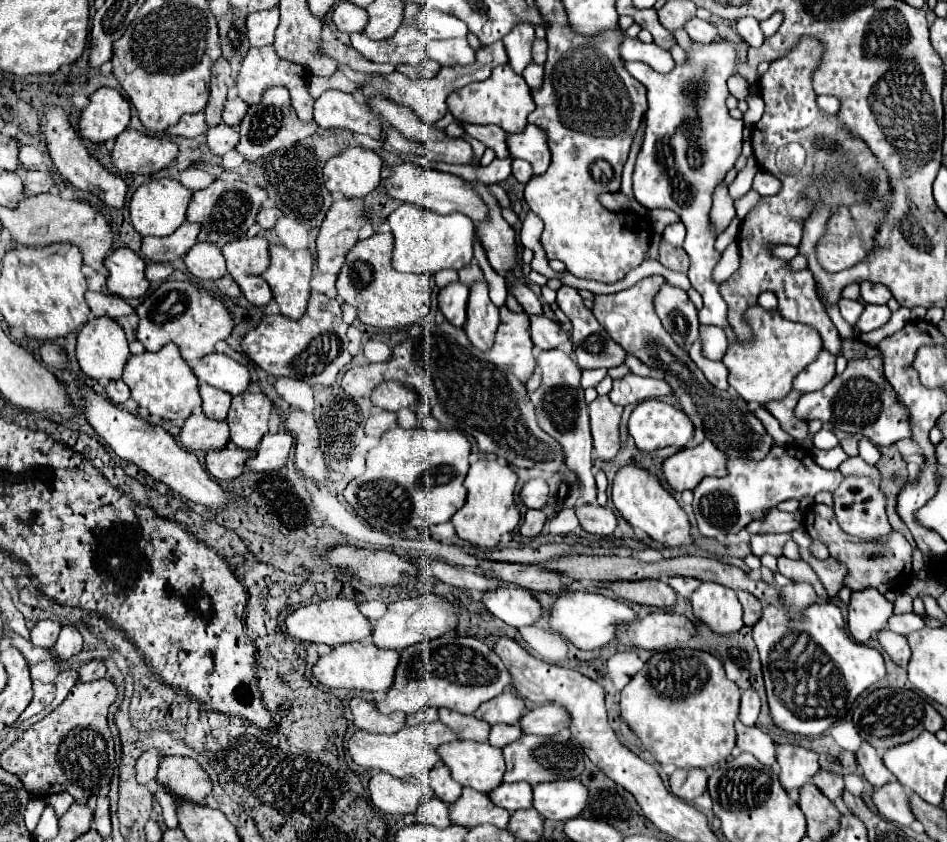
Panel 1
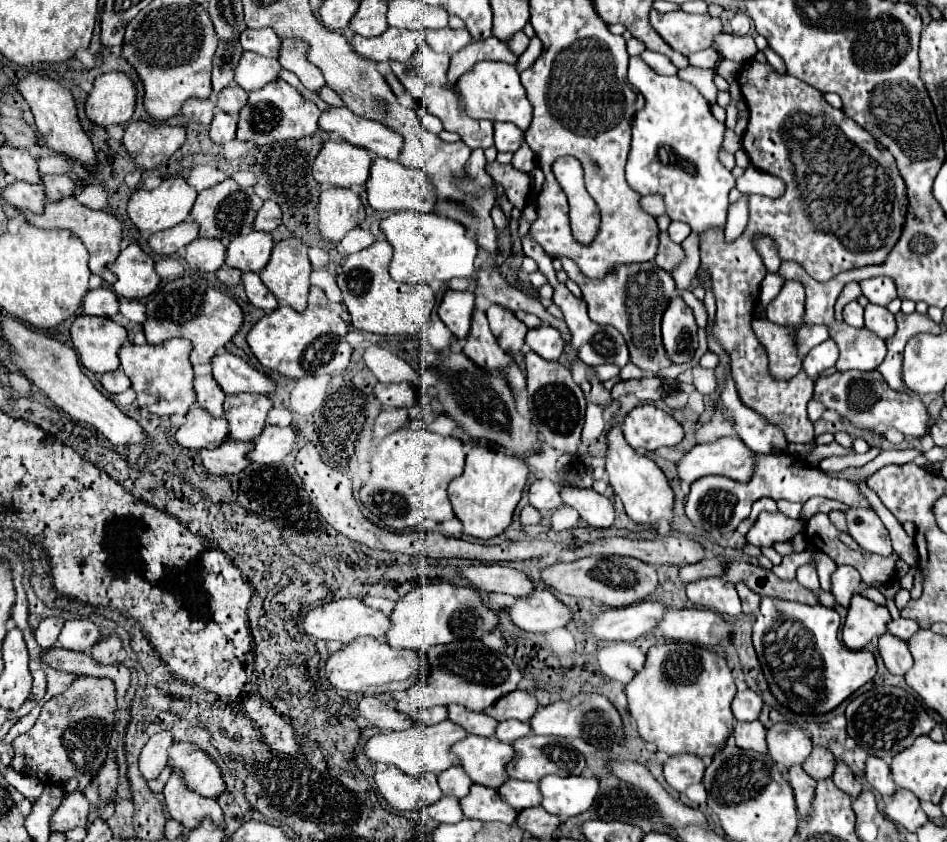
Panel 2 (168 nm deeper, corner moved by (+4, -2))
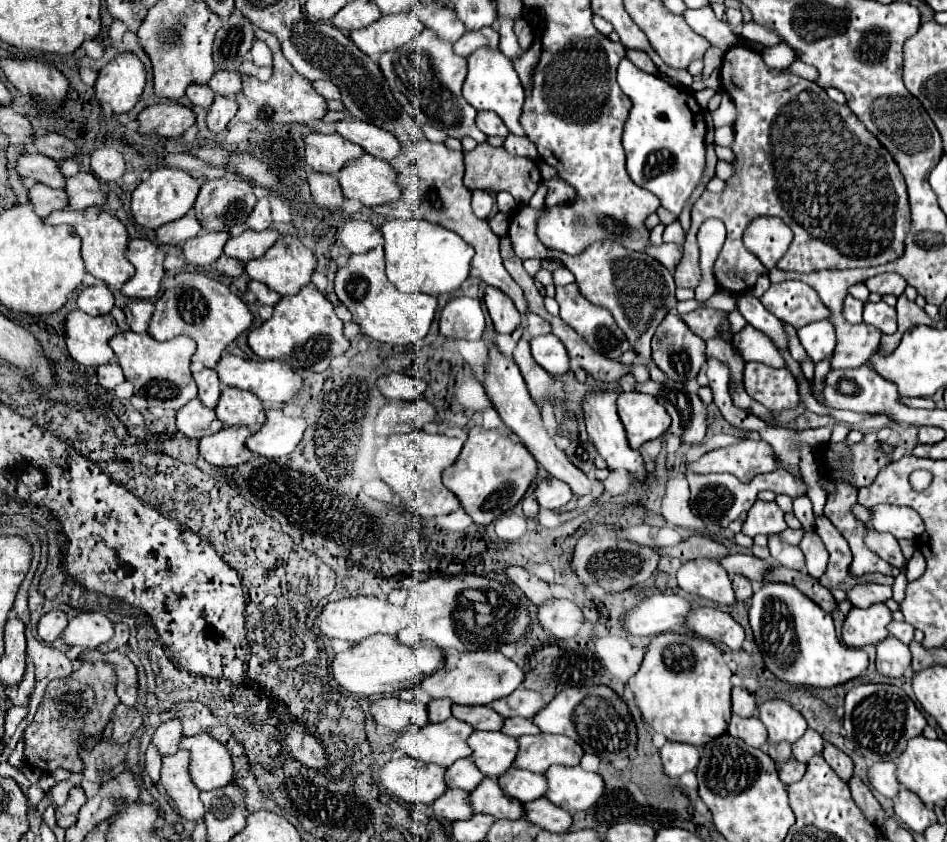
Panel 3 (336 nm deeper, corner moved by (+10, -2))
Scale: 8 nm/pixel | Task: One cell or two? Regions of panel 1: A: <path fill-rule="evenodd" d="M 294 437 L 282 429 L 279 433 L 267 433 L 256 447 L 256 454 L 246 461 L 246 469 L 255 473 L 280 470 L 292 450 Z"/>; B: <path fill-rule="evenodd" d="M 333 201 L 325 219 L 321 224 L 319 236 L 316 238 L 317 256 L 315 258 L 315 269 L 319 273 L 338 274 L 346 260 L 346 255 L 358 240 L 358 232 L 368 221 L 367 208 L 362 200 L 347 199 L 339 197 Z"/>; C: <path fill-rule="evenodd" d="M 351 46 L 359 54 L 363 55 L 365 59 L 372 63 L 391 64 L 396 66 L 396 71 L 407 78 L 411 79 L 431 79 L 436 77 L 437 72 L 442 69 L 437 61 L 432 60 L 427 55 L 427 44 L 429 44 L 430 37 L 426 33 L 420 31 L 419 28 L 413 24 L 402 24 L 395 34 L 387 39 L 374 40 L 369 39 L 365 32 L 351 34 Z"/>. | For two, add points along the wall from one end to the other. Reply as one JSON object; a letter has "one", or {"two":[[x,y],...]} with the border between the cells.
{"A":"one","B":"one","C":{"two":[[428,56],[414,66],[404,63],[396,66]]}}

